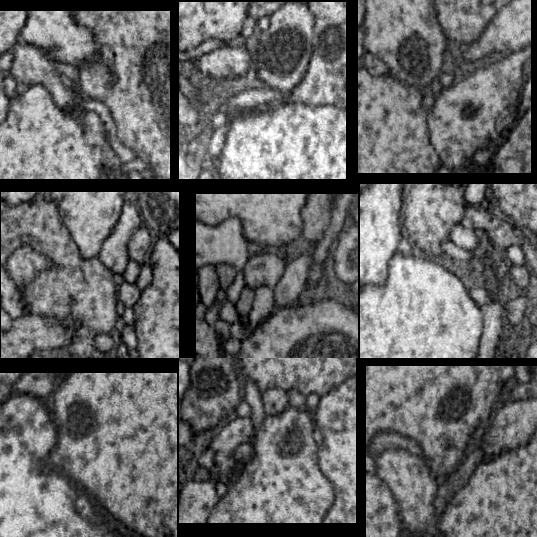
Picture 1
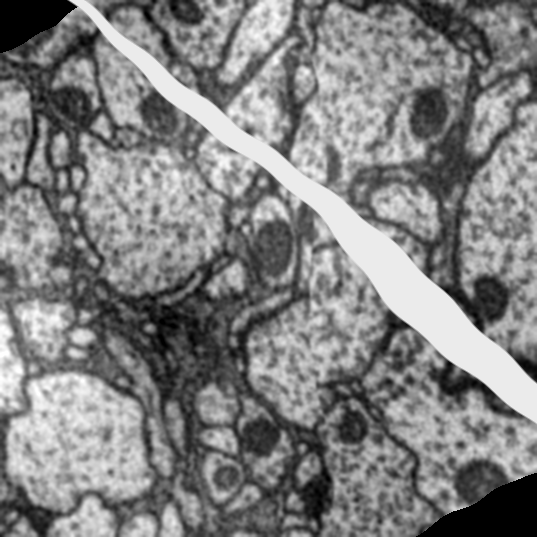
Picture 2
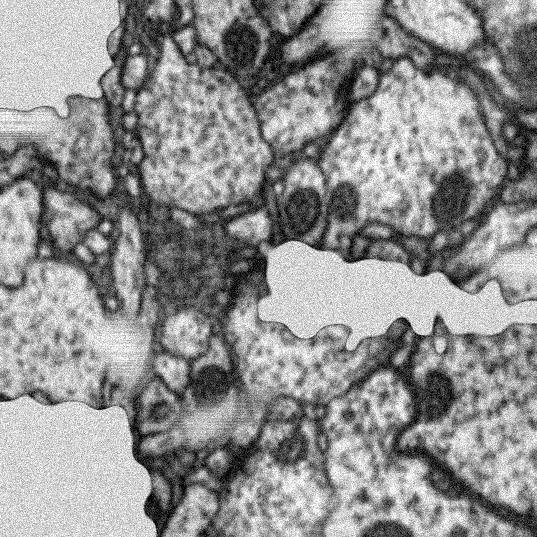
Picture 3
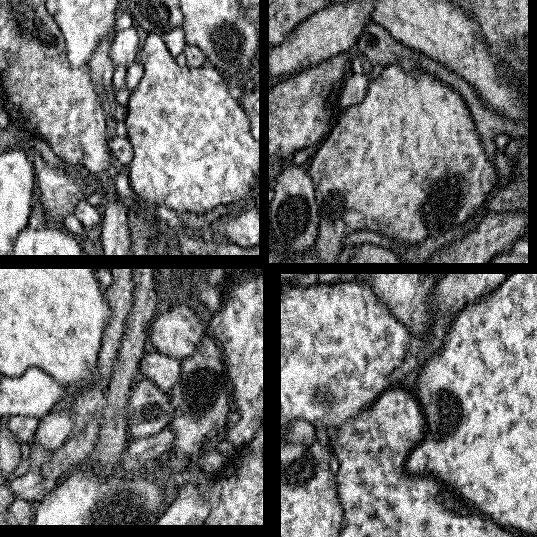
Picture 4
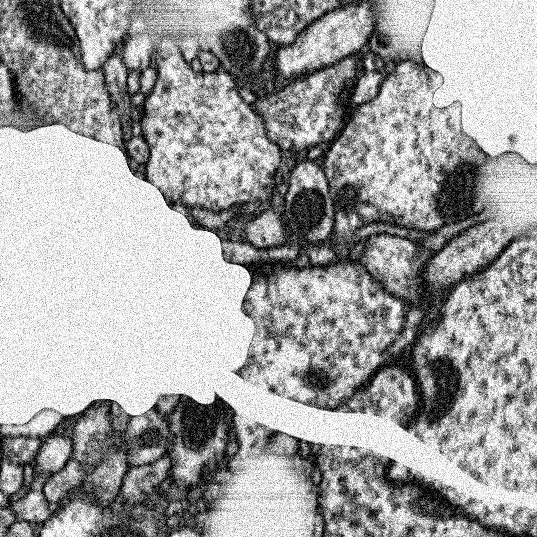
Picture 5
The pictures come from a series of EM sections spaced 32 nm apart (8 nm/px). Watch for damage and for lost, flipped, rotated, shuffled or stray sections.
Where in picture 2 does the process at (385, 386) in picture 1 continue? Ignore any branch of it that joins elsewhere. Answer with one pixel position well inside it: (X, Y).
(380, 86)

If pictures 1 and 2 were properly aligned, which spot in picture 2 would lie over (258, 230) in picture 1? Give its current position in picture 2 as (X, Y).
(116, 496)

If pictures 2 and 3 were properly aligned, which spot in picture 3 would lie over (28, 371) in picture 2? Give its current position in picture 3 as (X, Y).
(38, 254)

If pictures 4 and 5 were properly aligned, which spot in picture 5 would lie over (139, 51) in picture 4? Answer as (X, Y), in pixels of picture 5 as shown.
(153, 55)

